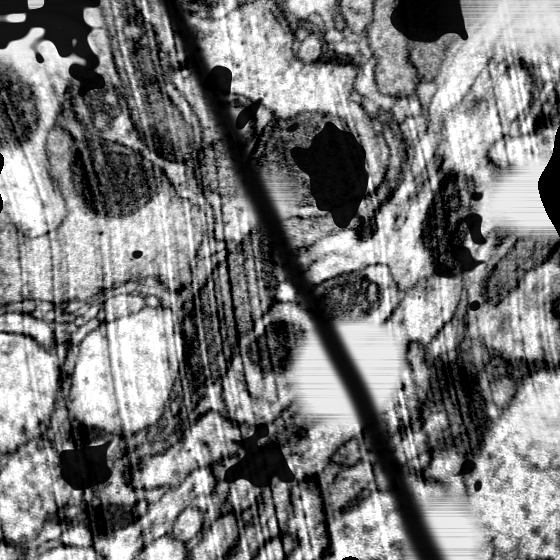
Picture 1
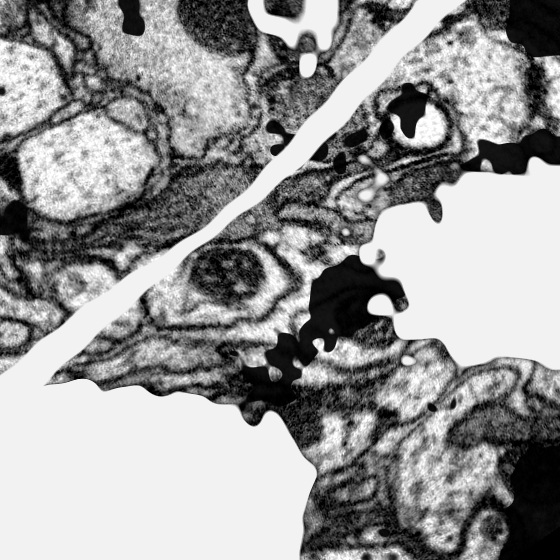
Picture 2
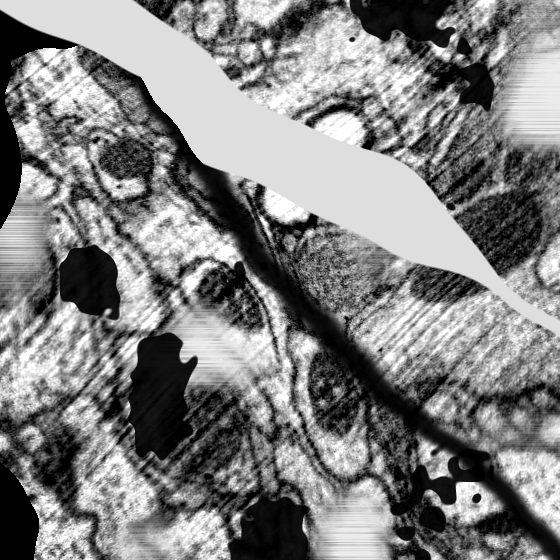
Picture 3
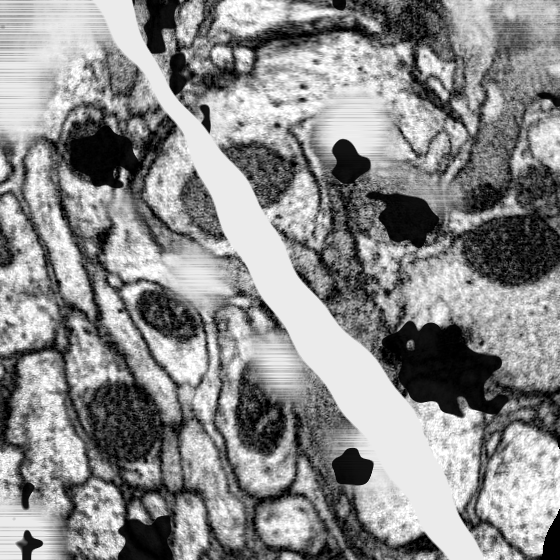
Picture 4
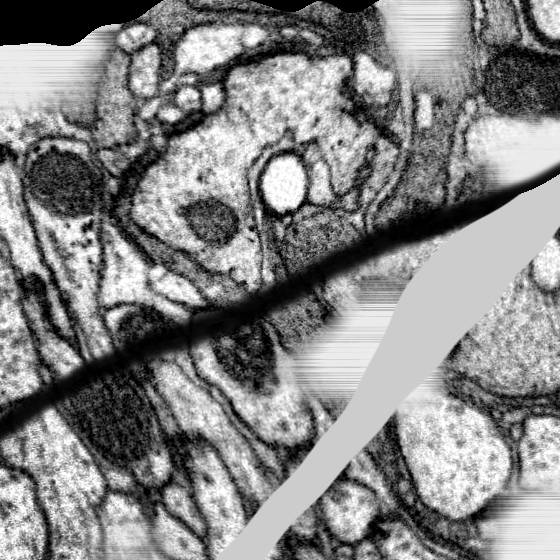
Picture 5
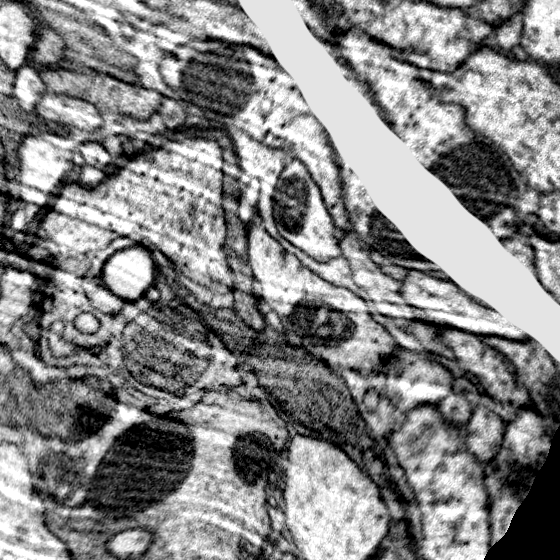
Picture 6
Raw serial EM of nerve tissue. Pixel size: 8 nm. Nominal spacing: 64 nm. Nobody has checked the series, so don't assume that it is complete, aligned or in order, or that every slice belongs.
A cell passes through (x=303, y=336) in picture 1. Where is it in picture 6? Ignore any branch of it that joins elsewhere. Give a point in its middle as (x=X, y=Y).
(x=330, y=319)

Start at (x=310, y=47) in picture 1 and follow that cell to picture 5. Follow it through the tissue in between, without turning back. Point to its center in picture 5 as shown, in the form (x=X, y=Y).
(x=188, y=99)

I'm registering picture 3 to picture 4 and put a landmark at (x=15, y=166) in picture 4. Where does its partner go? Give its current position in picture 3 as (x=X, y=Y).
(x=54, y=179)

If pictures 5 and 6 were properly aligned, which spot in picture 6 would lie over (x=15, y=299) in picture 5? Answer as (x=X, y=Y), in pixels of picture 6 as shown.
(x=373, y=34)

